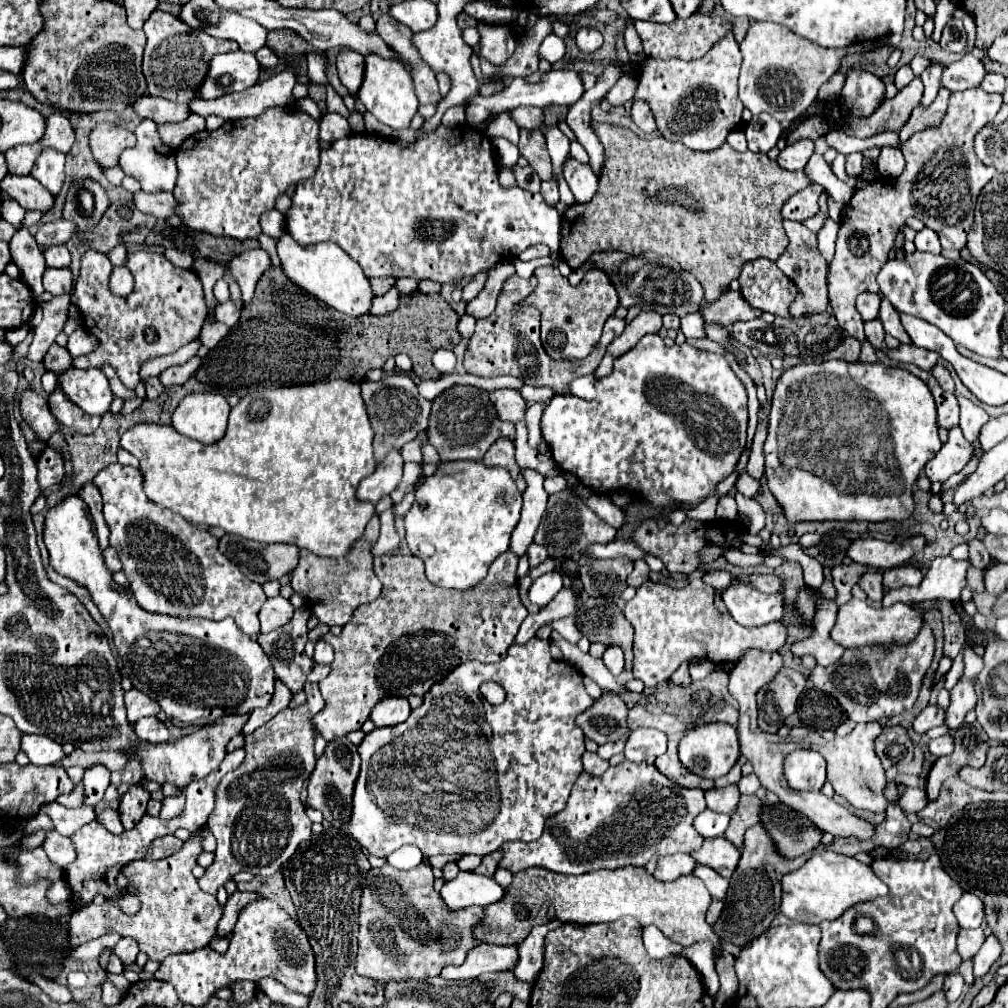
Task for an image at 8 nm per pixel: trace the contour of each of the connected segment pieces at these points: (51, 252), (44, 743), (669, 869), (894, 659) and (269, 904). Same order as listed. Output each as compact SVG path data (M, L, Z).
M49 246L43 248L43 256L47 266L55 266L55 268L65 268L71 264L69 260L69 250L65 246Z
M23 734L21 750L29 756L31 764L35 764L35 766L59 764L67 756L59 742L47 738L47 736L37 736L37 734Z
M673 854L657 860L657 870L653 876L661 882L671 882L677 876L691 874L693 868L695 868L695 860L691 858L691 854Z
M923 624L923 632L907 644L905 650L883 650L883 648L861 648L861 650L847 650L839 662L833 666L817 666L811 670L809 682L827 694L831 694L841 708L845 710L847 718L853 722L875 722L879 718L889 718L913 708L923 678L933 660L933 634L927 624Z
M263 898L249 902L239 912L233 938L229 940L229 950L225 954L217 954L211 948L201 948L199 952L189 954L175 954L163 960L161 968L153 976L173 984L179 998L191 1006L207 1002L217 988L223 988L229 982L257 982L261 976L273 976L289 990L311 996L315 990L315 956L303 928L277 902Z

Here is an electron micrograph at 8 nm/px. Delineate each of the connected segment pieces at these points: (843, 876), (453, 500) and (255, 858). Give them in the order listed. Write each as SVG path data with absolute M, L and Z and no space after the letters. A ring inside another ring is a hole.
M823 850L821 854L813 854L799 870L789 872L781 880L783 886L783 900L781 900L781 914L795 922L807 924L821 924L823 920L839 918L847 908L875 900L879 896L887 896L889 888L875 876L875 872L855 860L853 856L845 856L833 850Z
M457 460L439 464L437 472L425 478L415 492L415 502L405 514L405 540L409 550L425 562L425 574L429 582L439 588L467 590L477 586L491 566L491 562L509 550L509 538L519 522L521 492L511 480L509 472L499 466L485 466L483 462Z
M307 682L304 685L304 692L307 694L307 702L297 708L285 708L279 712L273 720L263 724L253 734L245 736L245 760L239 768L225 774L215 790L215 810L211 812L207 820L207 828L217 838L217 850L215 850L215 862L205 870L205 874L199 878L201 890L209 894L217 894L217 888L227 882L229 876L245 870L257 876L271 876L275 874L283 862L291 858L295 848L311 836L311 820L305 814L305 804L301 802L299 794L311 776L315 768L315 724L313 716L319 714L325 708L325 700L319 692L317 683Z

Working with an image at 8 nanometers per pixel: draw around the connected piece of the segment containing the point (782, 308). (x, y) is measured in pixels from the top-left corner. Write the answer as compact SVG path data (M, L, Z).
M767 258L745 262L741 268L739 284L743 298L751 306L773 316L793 318L789 308L797 298L799 288L793 284L793 280L787 280L787 276L781 274L775 262Z

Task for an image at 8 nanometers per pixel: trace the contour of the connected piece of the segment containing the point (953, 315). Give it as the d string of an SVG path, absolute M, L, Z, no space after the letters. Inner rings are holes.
M913 252L905 258L889 260L877 274L881 294L903 314L917 316L941 328L955 344L961 344L981 356L999 358L999 324L1007 312L1003 296L979 266L959 260L949 260L941 254Z

